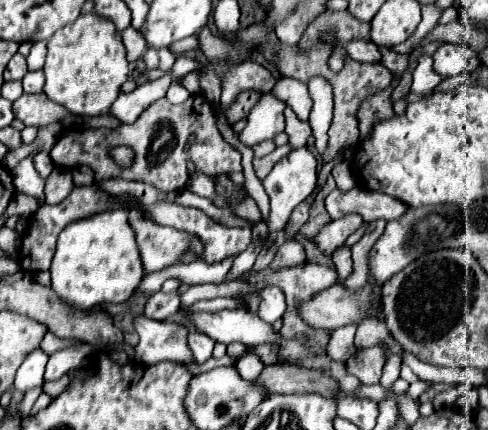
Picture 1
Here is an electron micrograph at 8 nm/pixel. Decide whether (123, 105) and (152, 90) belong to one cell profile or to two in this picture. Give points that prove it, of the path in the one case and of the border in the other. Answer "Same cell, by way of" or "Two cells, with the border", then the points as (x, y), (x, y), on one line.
Same cell, by way of (137, 97)

